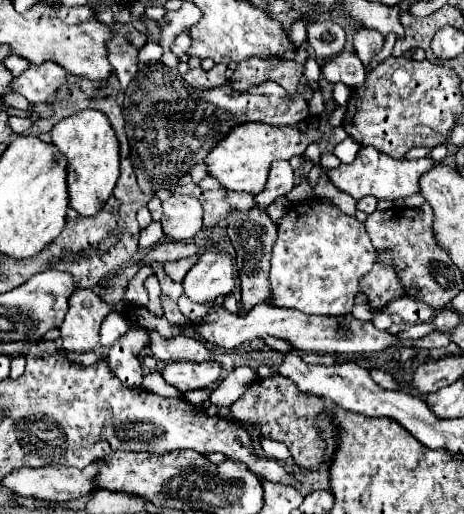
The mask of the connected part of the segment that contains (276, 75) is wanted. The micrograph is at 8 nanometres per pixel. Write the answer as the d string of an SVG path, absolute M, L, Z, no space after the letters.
M246 59L238 63L230 85L238 91L246 91L252 85L264 83L264 81L276 81L286 91L294 93L298 87L298 81L304 75L304 65L296 61L286 59Z

